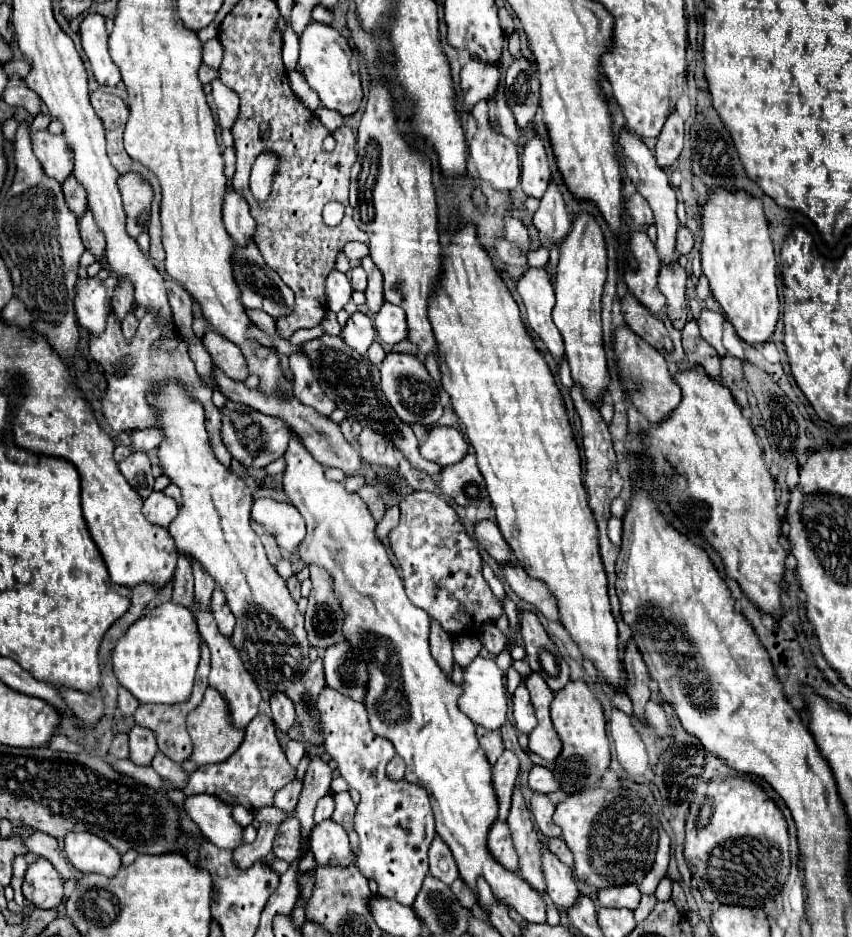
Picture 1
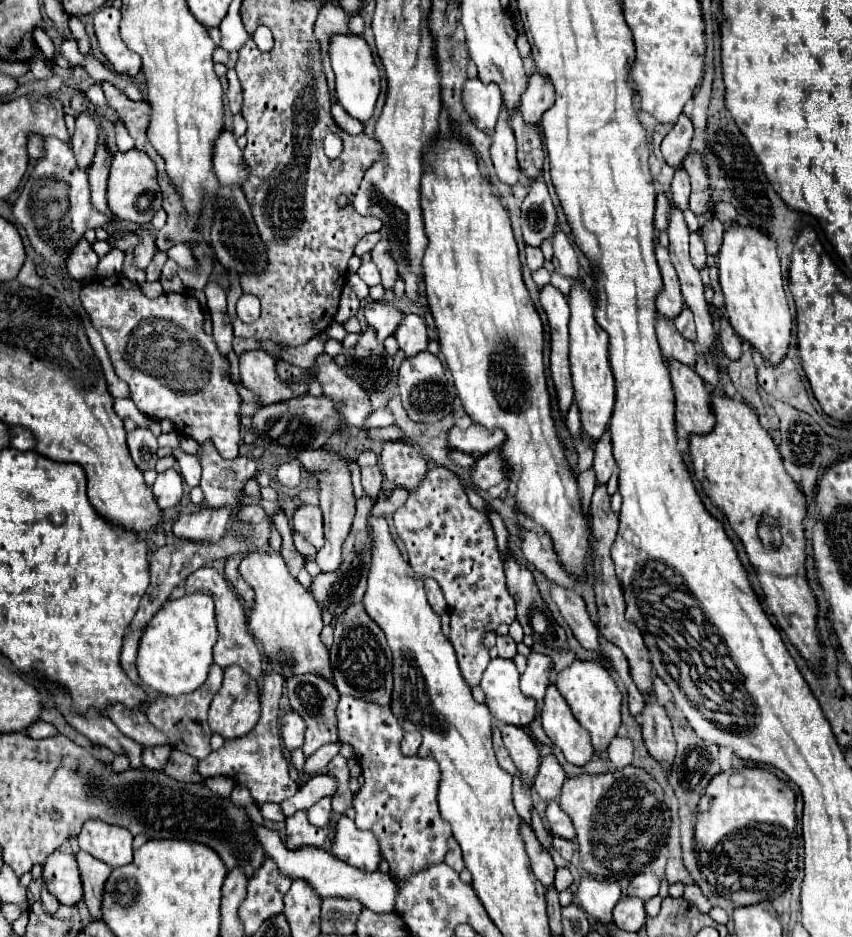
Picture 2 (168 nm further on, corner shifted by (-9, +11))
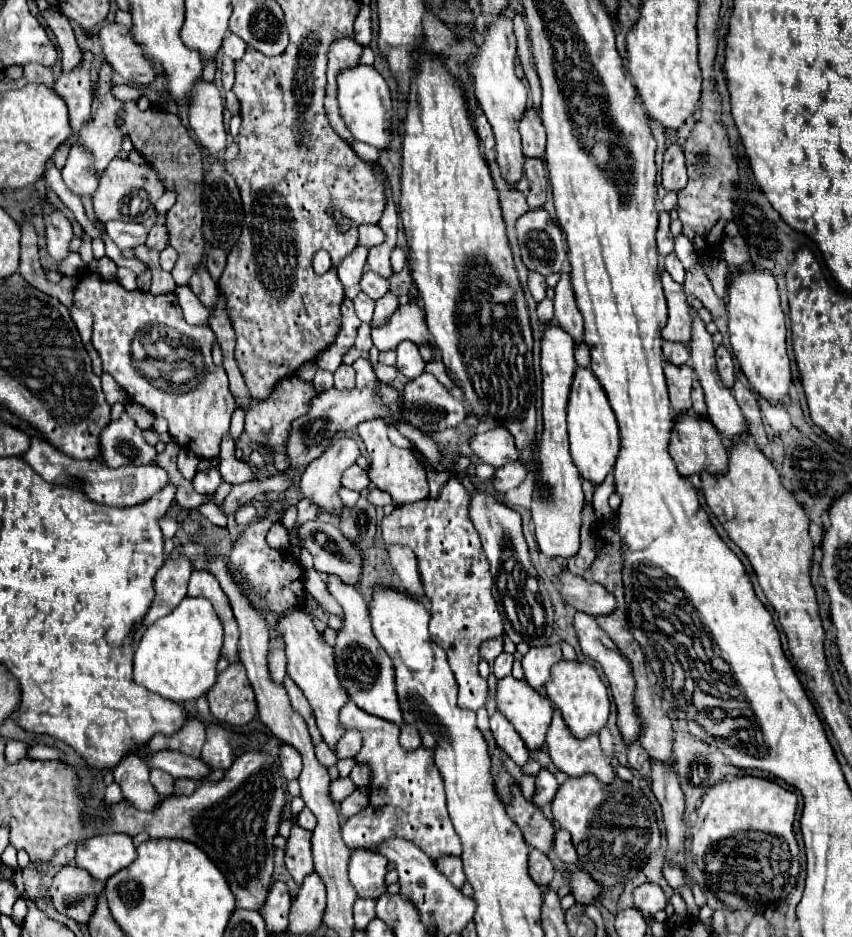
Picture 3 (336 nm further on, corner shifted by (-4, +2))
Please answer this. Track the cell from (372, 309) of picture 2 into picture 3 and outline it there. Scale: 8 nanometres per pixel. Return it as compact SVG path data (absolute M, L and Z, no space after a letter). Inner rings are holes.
M421 303L399 305L399 309L393 313L385 327L373 329L373 343L379 347L379 351L397 349L401 341L411 341L415 345L433 345L431 335L427 337L425 311Z

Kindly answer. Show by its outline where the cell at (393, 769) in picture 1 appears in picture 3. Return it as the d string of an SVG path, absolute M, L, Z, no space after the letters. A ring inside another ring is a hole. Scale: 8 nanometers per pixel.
M403 725L401 727L401 737L399 737L399 741L401 741L401 747L403 749L417 749L417 747L421 747L421 735L419 735L419 731L415 729L415 727L411 727L411 725Z

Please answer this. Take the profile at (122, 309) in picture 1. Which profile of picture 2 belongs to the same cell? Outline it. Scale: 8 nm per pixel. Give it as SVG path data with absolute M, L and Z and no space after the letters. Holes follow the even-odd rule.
M140 226L136 230L136 234L142 238L142 242L134 250L134 268L146 270L146 266L150 264L150 260L154 256L154 250L156 250L156 246L154 246L154 234L152 234L152 230L146 230L144 226Z

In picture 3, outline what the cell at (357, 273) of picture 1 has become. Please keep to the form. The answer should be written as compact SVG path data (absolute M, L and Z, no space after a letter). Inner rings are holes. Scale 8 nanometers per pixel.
M367 271L365 275L363 275L363 279L361 279L361 289L363 289L363 293L367 293L373 301L377 301L377 299L381 299L385 293L389 293L389 279L385 279L385 277L381 277L381 275L377 275L377 273L373 273L373 271Z

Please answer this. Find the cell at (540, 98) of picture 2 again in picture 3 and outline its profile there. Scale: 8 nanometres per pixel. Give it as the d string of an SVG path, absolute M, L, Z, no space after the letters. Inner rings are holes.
M529 109L525 113L525 117L519 125L519 133L523 139L525 157L543 159L545 157L545 127L533 109Z

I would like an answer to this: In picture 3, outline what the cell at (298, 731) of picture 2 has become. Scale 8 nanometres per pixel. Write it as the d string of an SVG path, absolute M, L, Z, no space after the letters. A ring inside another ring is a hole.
M281 745L281 753L279 753L279 761L281 761L281 769L287 781L297 779L301 773L301 757L295 753L295 749L291 749L289 745Z

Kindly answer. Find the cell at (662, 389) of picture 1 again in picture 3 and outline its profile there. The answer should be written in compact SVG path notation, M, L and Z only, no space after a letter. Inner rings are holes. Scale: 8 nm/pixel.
M691 413L677 417L675 427L673 427L673 437L671 437L671 457L677 463L677 469L683 477L691 477L691 475L701 475L701 473L711 473L711 475L719 475L727 471L727 447L723 443L723 437L719 437L717 429L713 429L713 425L707 419L699 419L699 417L691 417Z

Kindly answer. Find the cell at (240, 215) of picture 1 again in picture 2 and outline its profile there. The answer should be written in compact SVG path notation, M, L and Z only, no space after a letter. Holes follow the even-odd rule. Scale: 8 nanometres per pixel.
M224 128L216 142L214 172L222 186L240 186L248 176L248 164L244 164L242 150L236 146L236 136Z

